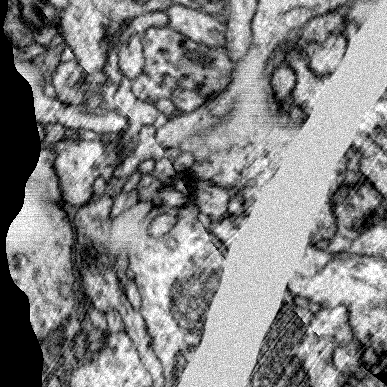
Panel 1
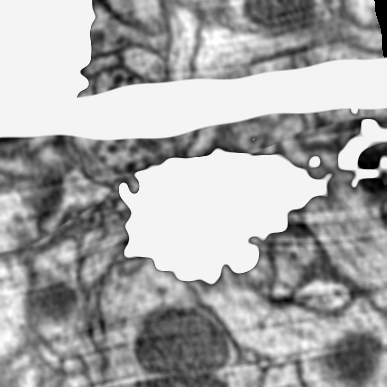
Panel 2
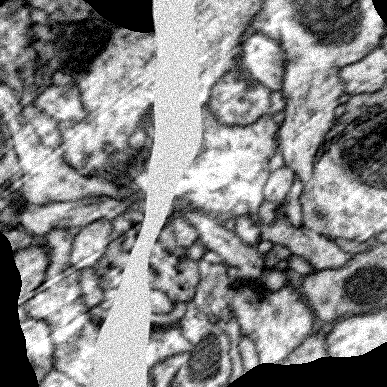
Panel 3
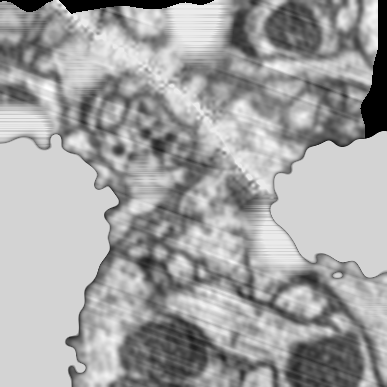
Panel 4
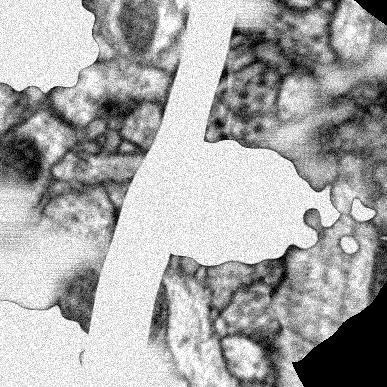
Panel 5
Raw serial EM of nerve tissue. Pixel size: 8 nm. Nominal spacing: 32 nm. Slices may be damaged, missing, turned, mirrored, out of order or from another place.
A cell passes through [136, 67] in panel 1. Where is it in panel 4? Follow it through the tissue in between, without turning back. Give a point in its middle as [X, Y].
[114, 108]

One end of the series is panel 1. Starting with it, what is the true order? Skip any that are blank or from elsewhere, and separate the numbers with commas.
1, 2, 3, 5, 4

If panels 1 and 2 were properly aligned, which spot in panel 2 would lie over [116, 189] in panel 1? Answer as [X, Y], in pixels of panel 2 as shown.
[79, 230]

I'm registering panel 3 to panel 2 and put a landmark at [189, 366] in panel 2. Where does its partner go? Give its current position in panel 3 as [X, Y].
[385, 135]

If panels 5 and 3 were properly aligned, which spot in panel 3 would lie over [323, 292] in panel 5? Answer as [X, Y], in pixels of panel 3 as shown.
[149, 58]

